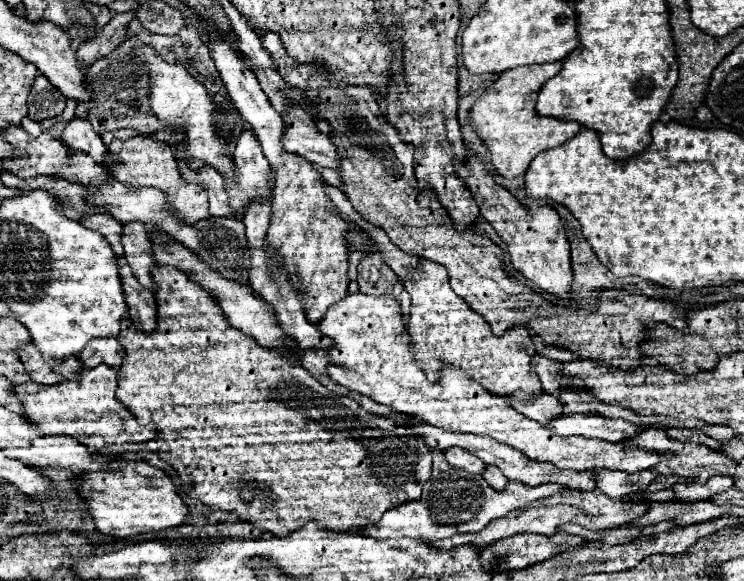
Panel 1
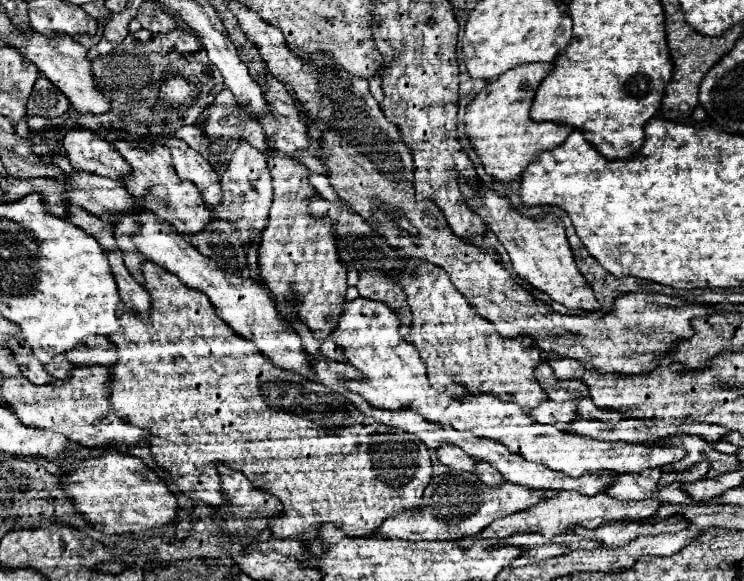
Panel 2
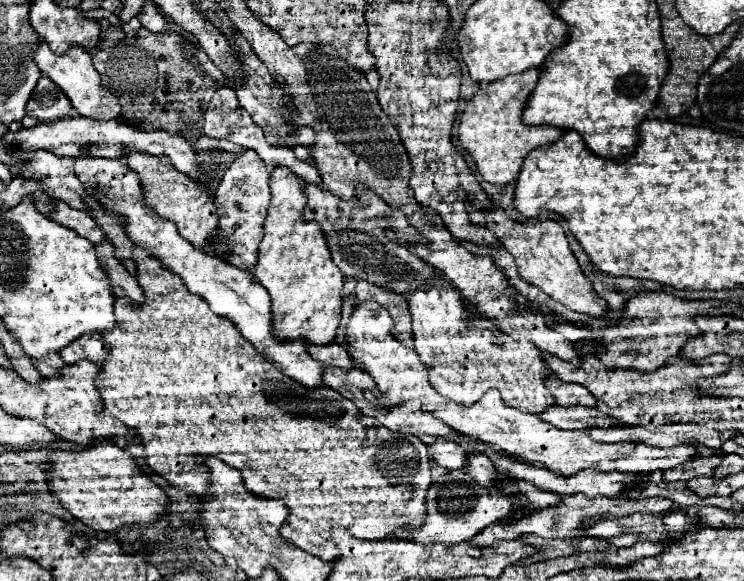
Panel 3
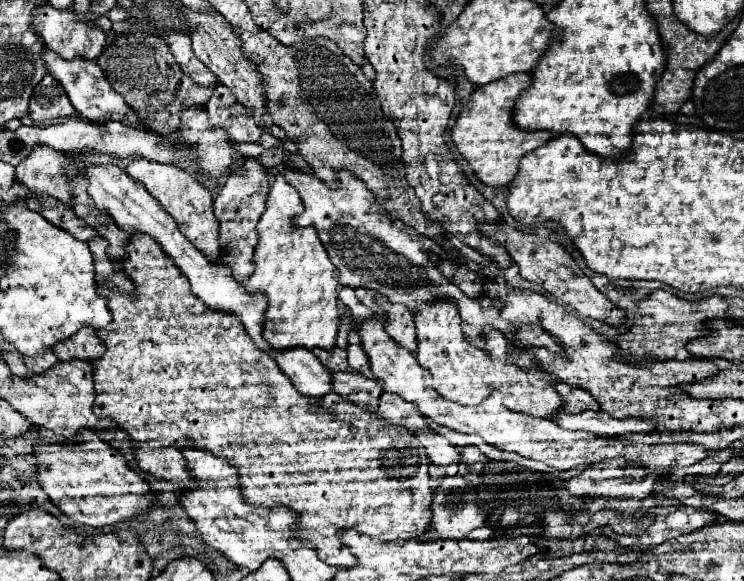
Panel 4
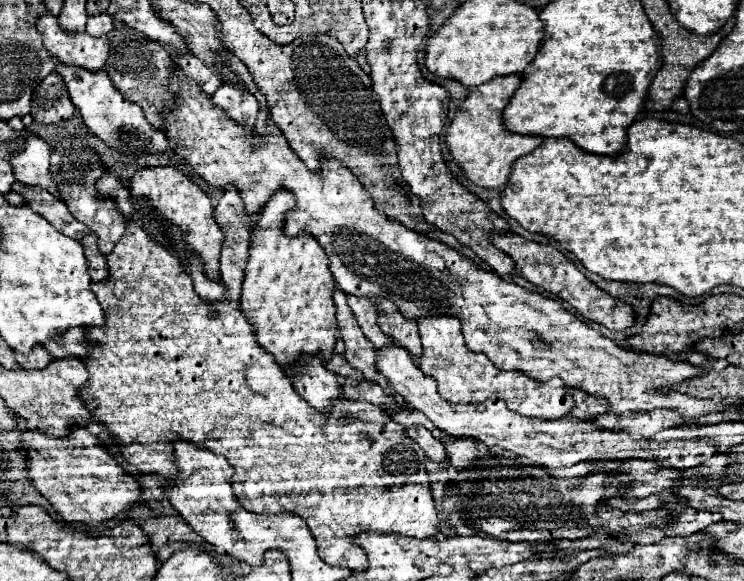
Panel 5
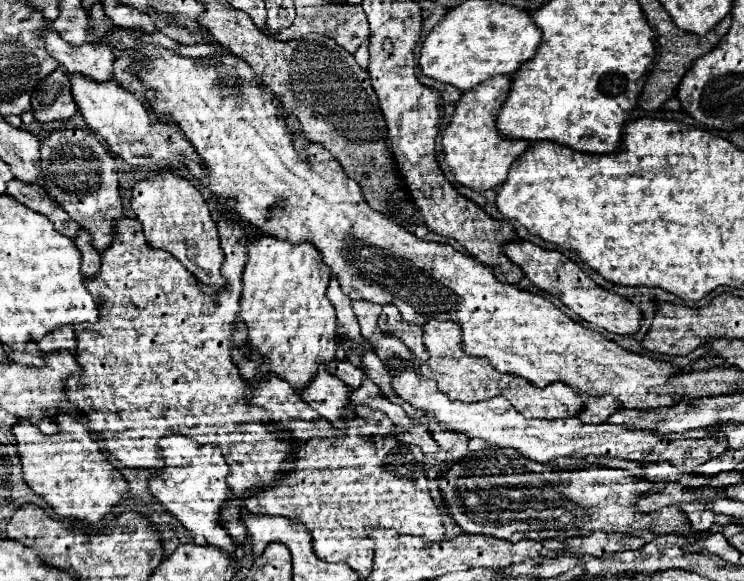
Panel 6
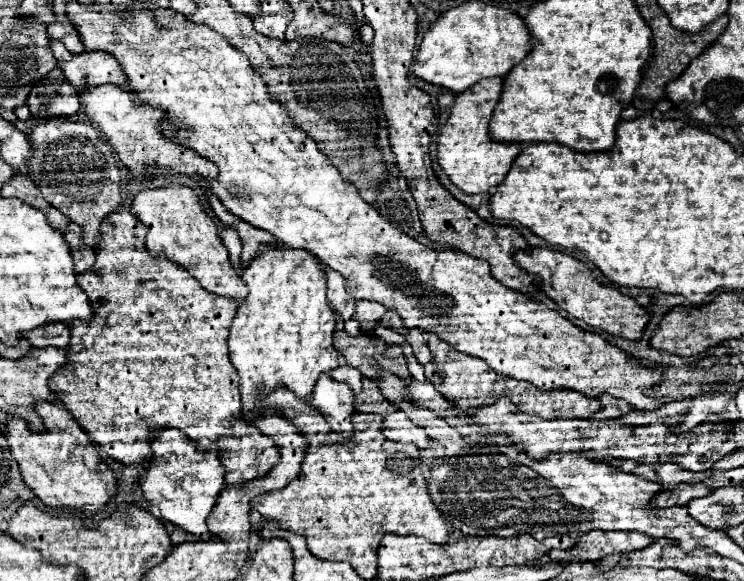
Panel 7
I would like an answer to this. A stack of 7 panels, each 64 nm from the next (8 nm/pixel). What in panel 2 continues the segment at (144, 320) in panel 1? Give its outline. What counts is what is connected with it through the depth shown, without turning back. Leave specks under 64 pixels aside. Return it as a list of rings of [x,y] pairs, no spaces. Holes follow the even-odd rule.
[[[118,248],[104,250],[108,252],[108,262],[112,264],[112,274],[116,276],[116,286],[120,288],[120,298],[126,306],[130,306],[138,316],[150,314],[150,294],[136,284],[136,280],[130,276],[130,272],[124,266],[124,256]]]

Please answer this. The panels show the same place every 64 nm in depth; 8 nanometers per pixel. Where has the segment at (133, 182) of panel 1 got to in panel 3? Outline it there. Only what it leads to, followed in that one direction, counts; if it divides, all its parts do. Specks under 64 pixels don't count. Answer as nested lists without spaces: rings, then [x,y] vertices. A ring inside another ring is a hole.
[[[130,152],[126,156],[126,164],[132,172],[140,174],[146,204],[154,208],[160,216],[174,220],[180,236],[190,240],[196,248],[202,248],[212,240],[212,232],[218,228],[218,214],[214,208],[212,196],[208,196],[208,192],[196,180],[188,178],[182,172],[176,172],[174,166],[168,166],[166,160],[156,156]]]

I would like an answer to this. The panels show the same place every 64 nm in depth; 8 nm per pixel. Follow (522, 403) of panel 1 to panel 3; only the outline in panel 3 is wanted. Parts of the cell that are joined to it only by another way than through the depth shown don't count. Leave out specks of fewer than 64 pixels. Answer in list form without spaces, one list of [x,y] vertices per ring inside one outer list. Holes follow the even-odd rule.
[[[550,406],[544,416],[540,414],[542,420],[550,422],[552,426],[564,428],[564,430],[584,430],[584,428],[614,428],[622,426],[618,420],[612,420],[610,416],[594,410],[594,408],[582,408],[582,406]]]

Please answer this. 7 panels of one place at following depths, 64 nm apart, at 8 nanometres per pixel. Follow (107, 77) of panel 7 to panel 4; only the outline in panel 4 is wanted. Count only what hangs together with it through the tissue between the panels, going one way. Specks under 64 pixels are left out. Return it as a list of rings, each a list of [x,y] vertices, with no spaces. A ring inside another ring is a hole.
[[[48,4],[34,10],[34,30],[38,36],[42,36],[44,46],[48,50],[56,52],[64,60],[84,58],[84,60],[96,62],[104,50],[104,44],[106,44],[106,34],[100,28],[88,26],[86,22],[78,22],[74,18],[72,10],[56,10],[56,8],[50,8]]]

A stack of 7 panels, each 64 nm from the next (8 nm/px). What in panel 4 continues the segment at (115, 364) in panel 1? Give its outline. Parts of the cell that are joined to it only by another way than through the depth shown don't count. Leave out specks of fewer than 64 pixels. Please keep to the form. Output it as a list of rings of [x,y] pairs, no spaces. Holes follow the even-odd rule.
[[[80,328],[76,334],[72,334],[68,340],[56,342],[52,346],[58,360],[72,360],[72,358],[84,358],[84,360],[96,360],[98,354],[104,354],[102,342],[96,338],[96,332],[92,328]]]

